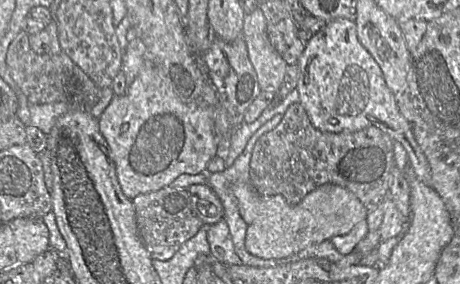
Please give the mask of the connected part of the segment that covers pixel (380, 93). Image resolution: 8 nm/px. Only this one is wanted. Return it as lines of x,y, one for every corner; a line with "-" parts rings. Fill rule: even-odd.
340,18
326,23
325,27
306,43
297,66
299,68
296,87
298,102
306,110
315,128
330,133
354,132
368,127
381,129
394,142
403,145
408,155
409,167
412,167
421,182
429,186
430,167
427,158
414,137
411,124
400,113
396,98
388,88
380,66
360,43
354,21

